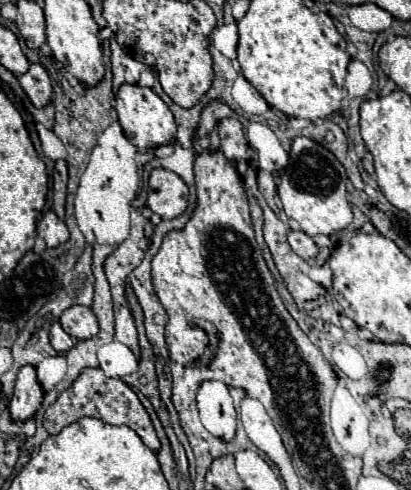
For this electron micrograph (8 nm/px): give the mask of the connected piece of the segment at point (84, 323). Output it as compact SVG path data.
M72 306L60 316L62 328L76 340L88 340L98 334L98 320L88 306Z

